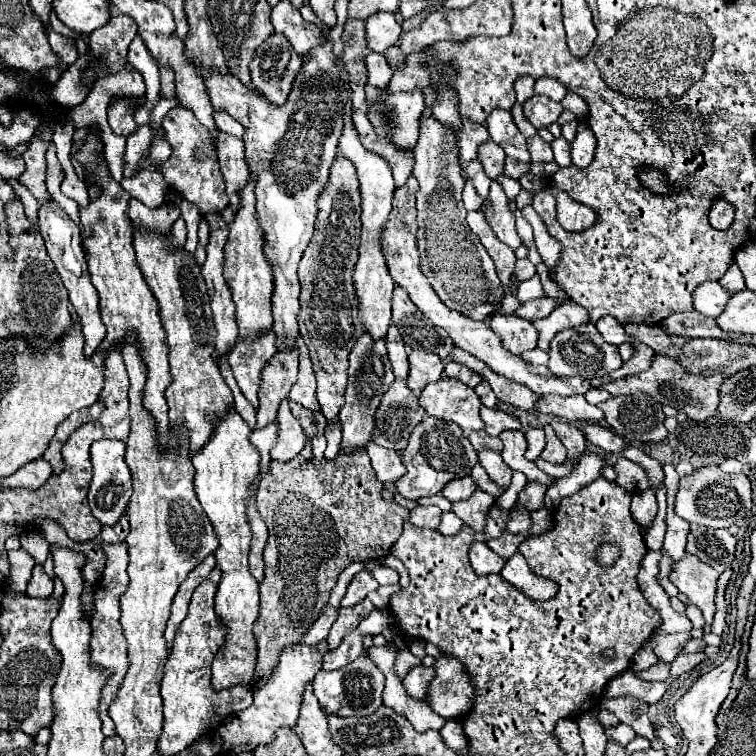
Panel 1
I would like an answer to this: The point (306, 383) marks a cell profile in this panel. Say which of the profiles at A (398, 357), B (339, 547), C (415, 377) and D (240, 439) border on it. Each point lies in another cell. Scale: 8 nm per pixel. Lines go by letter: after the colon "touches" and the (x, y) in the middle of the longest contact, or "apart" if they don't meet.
A: apart
B: touches (303, 406)
C: apart
D: apart

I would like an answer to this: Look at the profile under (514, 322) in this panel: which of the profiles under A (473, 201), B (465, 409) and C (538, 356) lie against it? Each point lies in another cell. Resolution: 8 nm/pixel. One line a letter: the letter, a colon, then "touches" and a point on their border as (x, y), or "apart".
A: apart
B: apart
C: touches (528, 350)

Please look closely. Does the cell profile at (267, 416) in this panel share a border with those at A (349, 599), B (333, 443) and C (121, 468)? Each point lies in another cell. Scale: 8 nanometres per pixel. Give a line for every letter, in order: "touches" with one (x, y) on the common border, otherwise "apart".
A: apart
B: apart
C: apart

